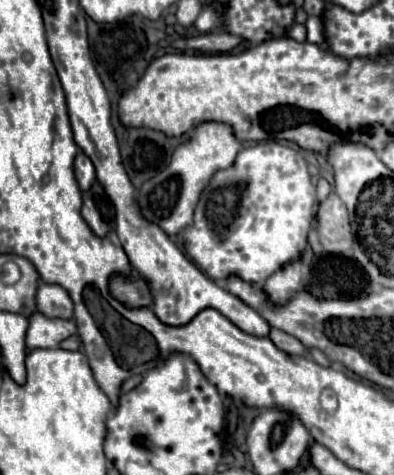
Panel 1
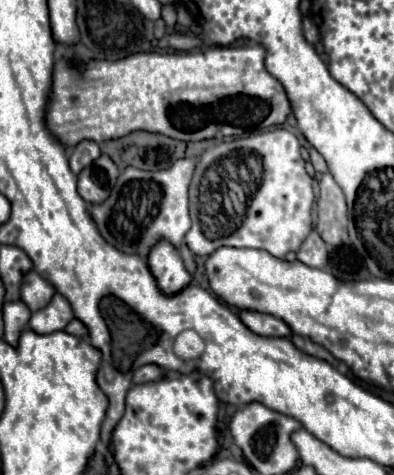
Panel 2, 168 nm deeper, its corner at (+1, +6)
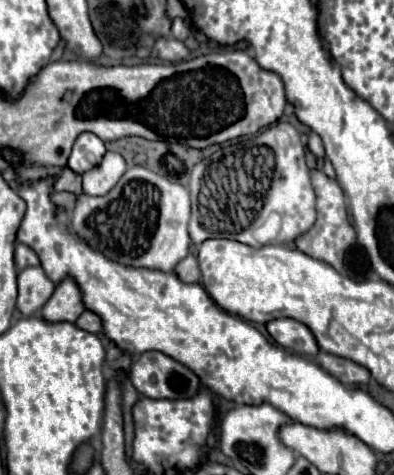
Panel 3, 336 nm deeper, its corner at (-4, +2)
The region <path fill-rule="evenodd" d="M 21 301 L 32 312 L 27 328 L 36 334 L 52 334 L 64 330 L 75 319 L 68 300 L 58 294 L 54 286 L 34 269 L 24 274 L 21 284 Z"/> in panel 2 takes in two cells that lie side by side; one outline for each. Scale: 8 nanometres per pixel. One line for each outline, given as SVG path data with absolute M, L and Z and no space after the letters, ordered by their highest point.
M34 269L24 274L21 284L21 301L28 306L31 312L41 310L50 304L57 290Z
M56 293L48 306L32 312L27 328L36 334L52 334L64 330L75 319L72 307L62 294Z

